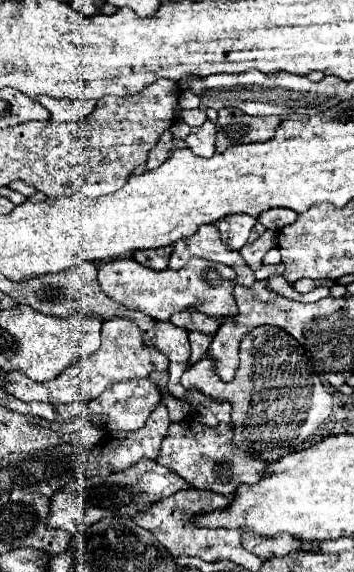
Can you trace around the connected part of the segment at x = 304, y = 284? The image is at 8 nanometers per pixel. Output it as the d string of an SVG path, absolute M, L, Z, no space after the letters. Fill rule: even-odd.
M303 278L300 279L300 281L297 281L297 283L293 283L293 287L297 291L301 291L301 293L305 293L305 291L309 291L309 289L313 289L313 287L317 287L317 285L335 285L335 280L331 279L323 279L323 280L312 280Z

